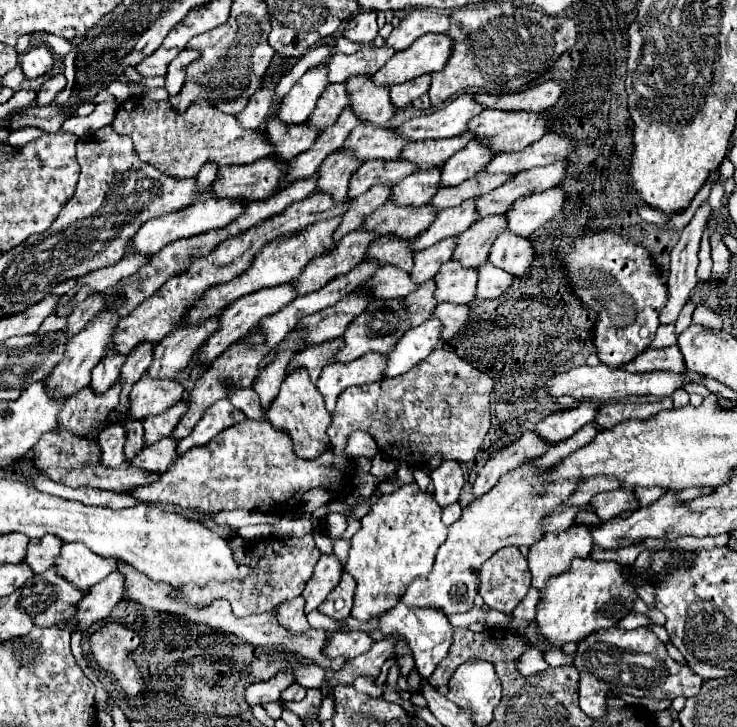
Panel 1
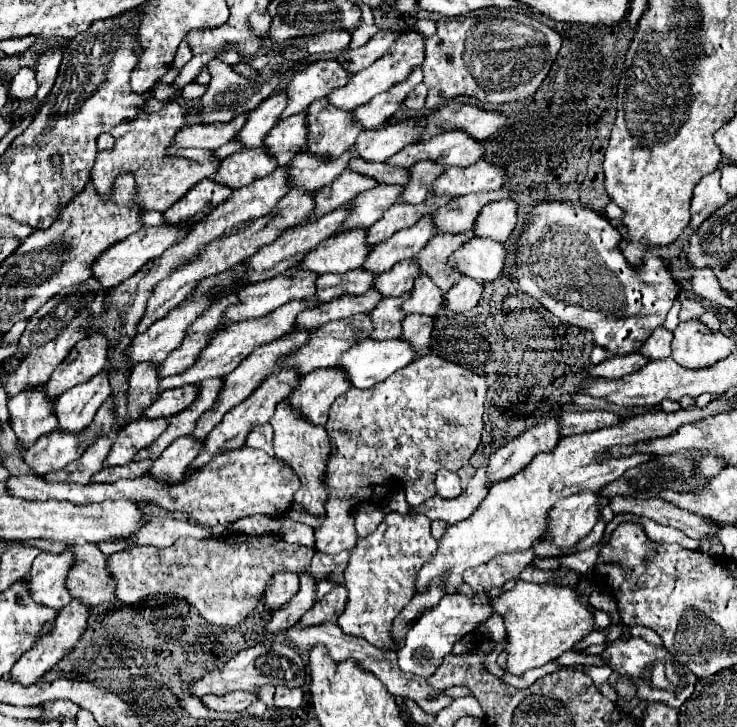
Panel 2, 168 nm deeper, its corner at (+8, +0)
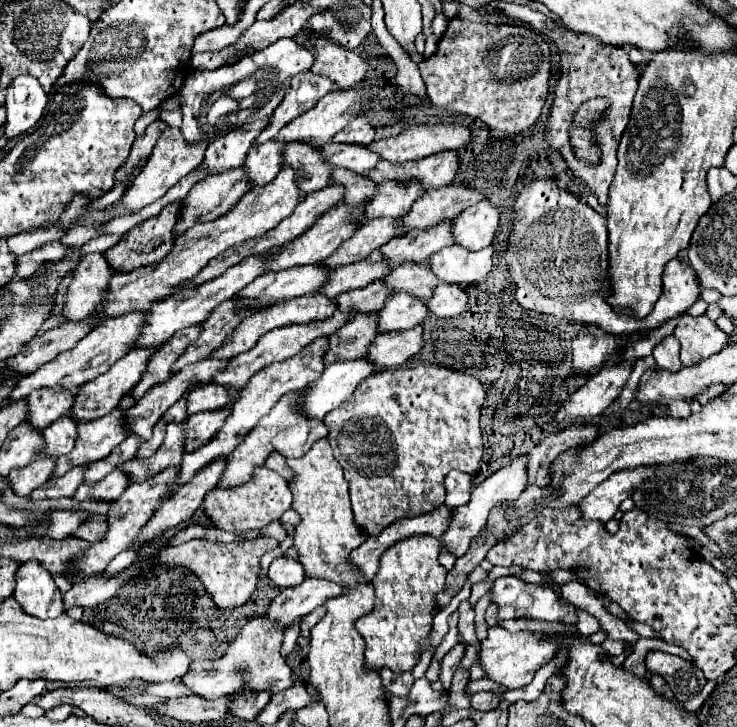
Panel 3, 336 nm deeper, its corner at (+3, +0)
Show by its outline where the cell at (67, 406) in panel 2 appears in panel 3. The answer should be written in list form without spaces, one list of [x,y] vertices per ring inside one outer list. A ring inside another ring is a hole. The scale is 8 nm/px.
[[[63,416],[57,422],[49,424],[43,430],[43,456],[49,456],[51,460],[57,460],[59,456],[65,456],[73,450],[75,438],[77,438],[77,422],[71,416]]]

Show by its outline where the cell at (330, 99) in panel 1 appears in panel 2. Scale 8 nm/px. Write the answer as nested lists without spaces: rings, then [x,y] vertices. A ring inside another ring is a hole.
[[[302,110],[292,118],[280,120],[278,126],[274,126],[264,138],[264,144],[268,146],[270,154],[276,156],[278,166],[288,164],[294,154],[304,148],[304,118],[308,118],[306,114],[308,112]]]

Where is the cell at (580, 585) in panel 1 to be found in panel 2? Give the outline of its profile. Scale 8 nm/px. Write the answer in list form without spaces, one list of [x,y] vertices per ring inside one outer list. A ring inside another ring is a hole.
[[[518,580],[512,590],[492,598],[492,608],[504,616],[508,670],[512,674],[522,674],[530,668],[556,660],[596,628],[592,604],[582,604],[582,598],[586,596],[578,590],[578,586],[564,586],[556,582],[532,584],[522,580]]]

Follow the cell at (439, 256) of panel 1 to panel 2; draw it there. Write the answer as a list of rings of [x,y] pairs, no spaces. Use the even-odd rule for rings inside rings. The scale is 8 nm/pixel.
[[[410,258],[410,260],[398,262],[396,266],[392,266],[392,270],[378,274],[374,288],[384,296],[402,296],[404,292],[412,290],[412,282],[416,280],[418,274],[420,272],[416,270],[416,262],[412,262]]]

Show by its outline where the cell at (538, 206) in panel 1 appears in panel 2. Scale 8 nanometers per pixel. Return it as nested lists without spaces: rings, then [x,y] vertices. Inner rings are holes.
[[[514,200],[490,202],[476,220],[476,236],[490,236],[496,242],[506,242],[516,228],[516,220],[518,204]]]

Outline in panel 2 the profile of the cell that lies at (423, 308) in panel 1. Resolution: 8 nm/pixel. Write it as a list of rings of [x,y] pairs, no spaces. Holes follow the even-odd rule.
[[[408,294],[400,296],[400,298],[384,298],[378,302],[378,306],[372,310],[372,320],[374,320],[374,332],[370,338],[374,340],[390,340],[390,338],[398,338],[400,330],[402,330],[402,320],[404,320],[404,312],[400,310],[400,302],[404,302],[404,298],[408,298]]]

